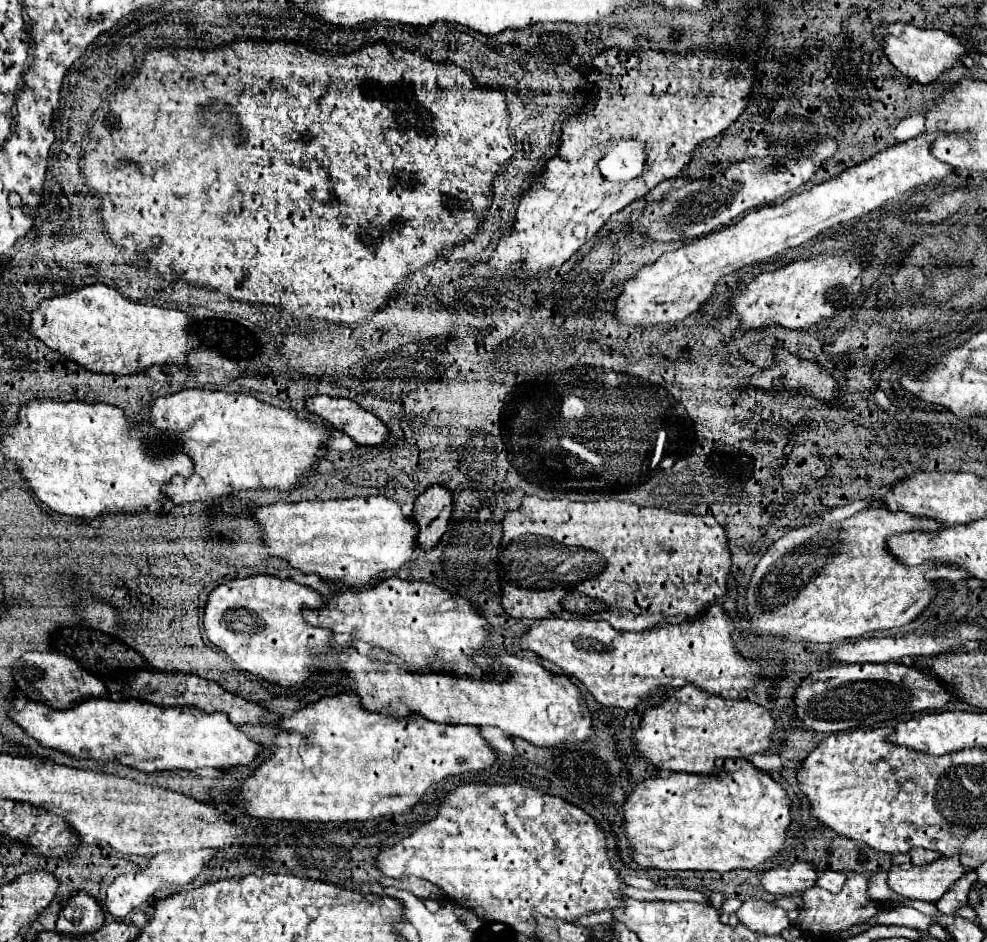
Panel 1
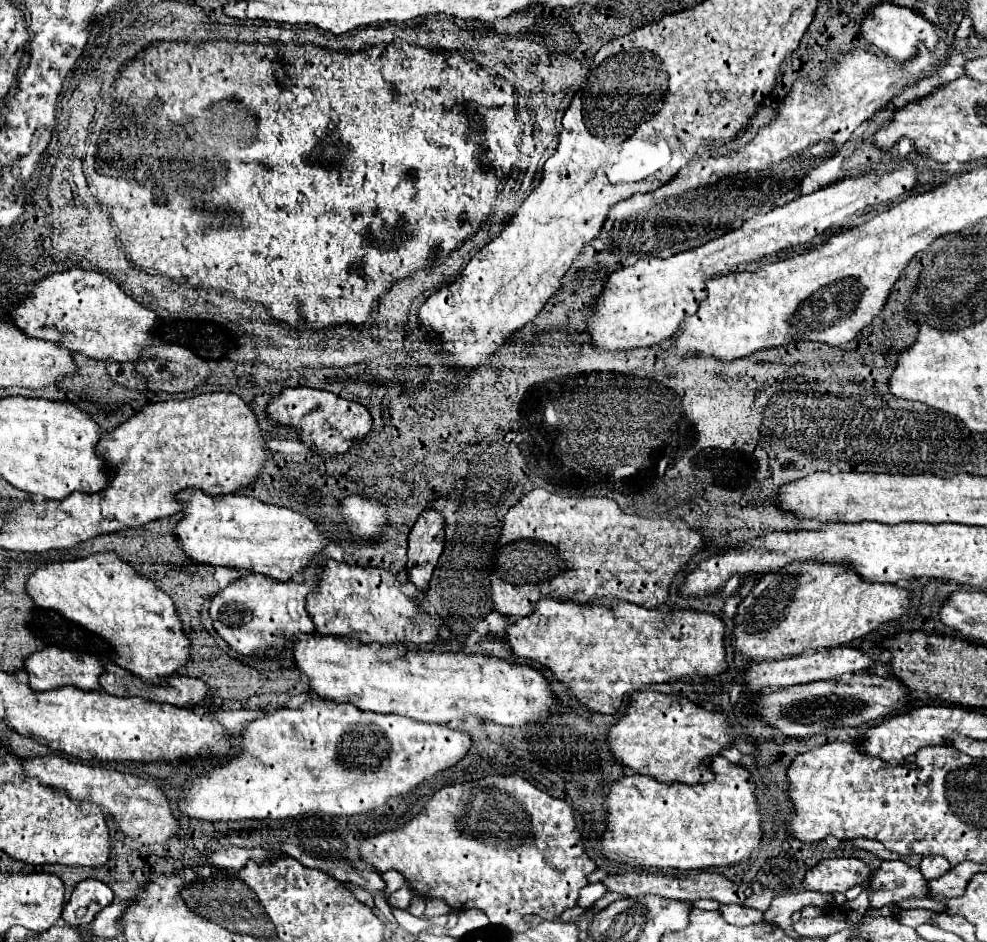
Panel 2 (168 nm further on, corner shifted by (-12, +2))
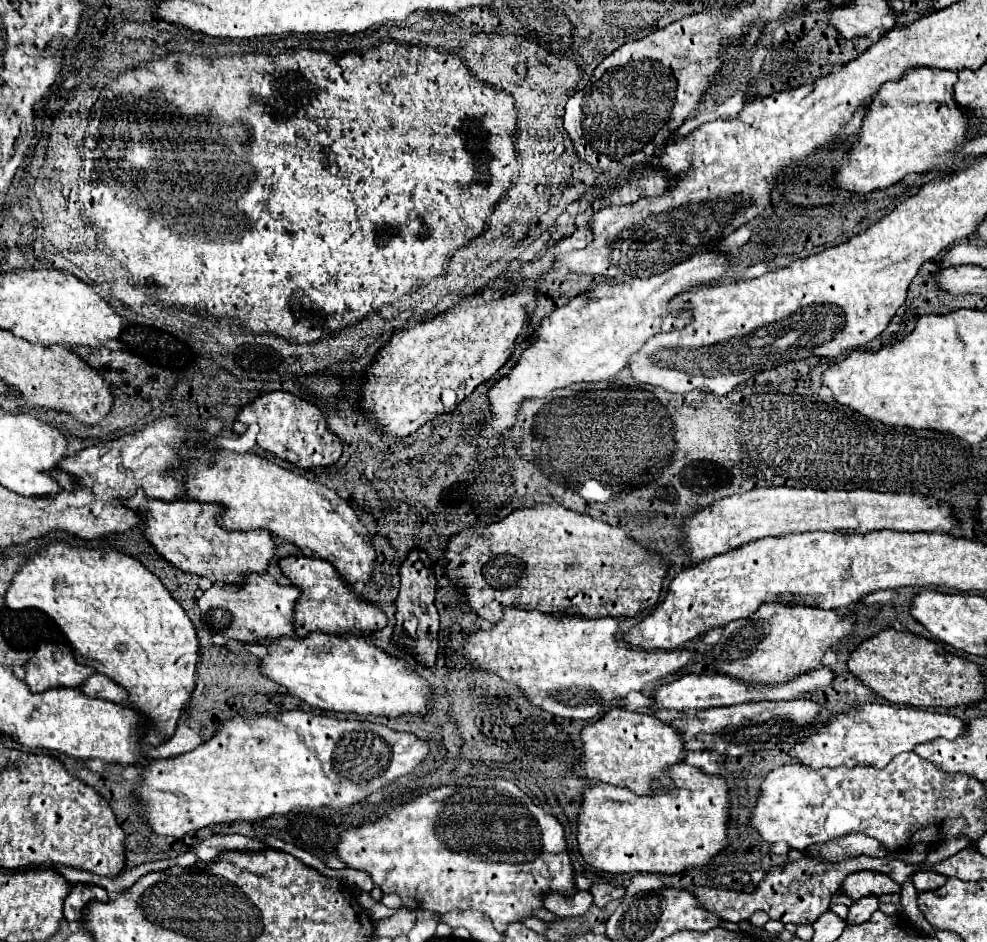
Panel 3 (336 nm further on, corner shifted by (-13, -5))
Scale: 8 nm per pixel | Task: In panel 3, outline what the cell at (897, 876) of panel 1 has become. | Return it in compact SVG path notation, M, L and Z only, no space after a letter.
M866 896L858 902L854 902L850 908L848 908L848 916L846 916L846 926L852 926L852 924L862 924L866 922L872 912L878 910L878 898L876 896Z

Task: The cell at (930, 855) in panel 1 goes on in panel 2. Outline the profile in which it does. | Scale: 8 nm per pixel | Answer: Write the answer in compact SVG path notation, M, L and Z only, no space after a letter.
M939 855L939 857L923 857L919 869L921 869L923 877L927 877L931 881L931 879L941 877L945 871L949 871L951 865L949 865L949 861L945 857Z

